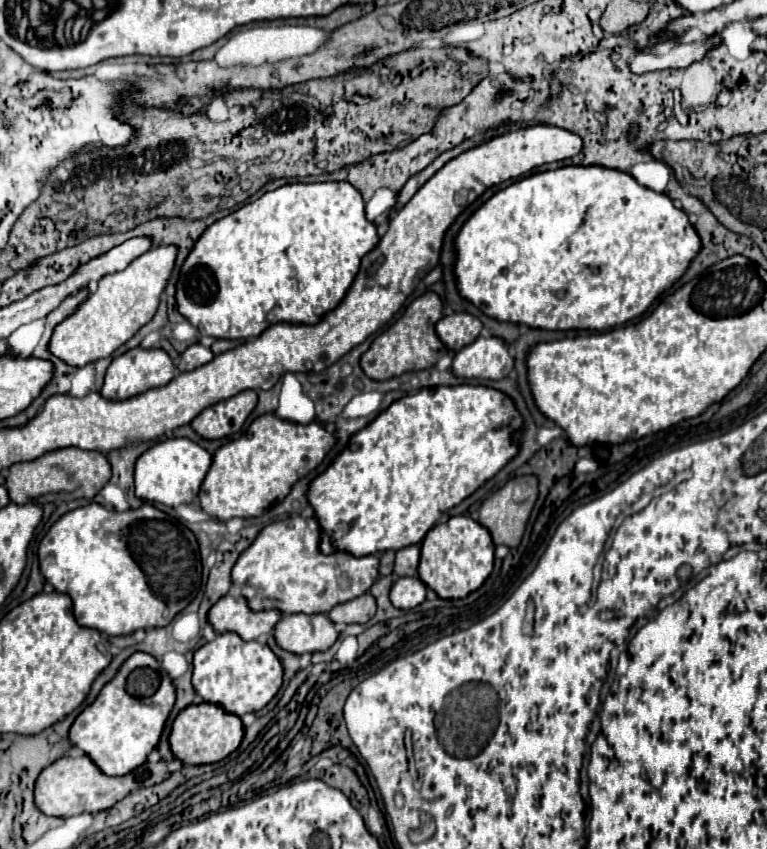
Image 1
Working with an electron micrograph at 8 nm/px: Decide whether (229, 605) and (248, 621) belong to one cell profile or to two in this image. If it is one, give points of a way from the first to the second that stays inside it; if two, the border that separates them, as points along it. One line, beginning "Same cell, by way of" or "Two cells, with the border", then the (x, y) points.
Same cell, by way of (243, 612)

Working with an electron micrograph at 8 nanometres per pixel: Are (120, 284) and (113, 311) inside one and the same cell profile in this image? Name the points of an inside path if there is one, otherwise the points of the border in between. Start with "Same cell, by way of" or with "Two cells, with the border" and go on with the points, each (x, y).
Same cell, by way of (112, 298)

